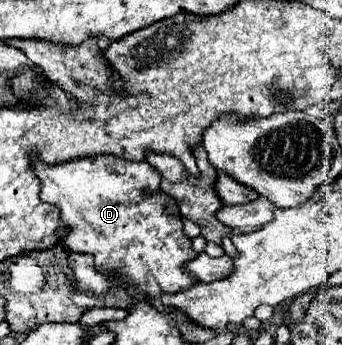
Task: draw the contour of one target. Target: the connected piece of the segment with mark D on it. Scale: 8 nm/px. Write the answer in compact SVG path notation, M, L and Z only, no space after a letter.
M101 154L73 158L59 164L41 162L33 164L33 170L41 180L41 202L53 204L59 210L63 224L67 226L67 236L63 238L65 246L71 252L89 252L99 272L119 272L121 278L137 288L137 292L145 294L159 312L167 310L161 302L161 292L179 292L197 282L183 270L183 264L193 260L197 252L191 248L191 238L185 236L185 232L181 230L179 206L173 198L159 190L161 174L157 174L157 170L153 170L149 162L129 162L119 156Z

